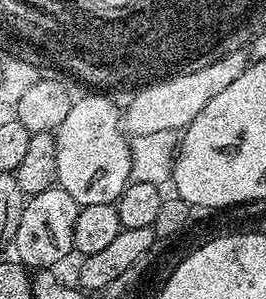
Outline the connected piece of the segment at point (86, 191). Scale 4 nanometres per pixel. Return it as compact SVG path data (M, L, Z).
M80 95L69 114L65 114L65 122L53 133L57 146L56 181L81 206L114 204L133 174L133 150L129 148L124 125L121 126L120 105L110 95L103 95Z

